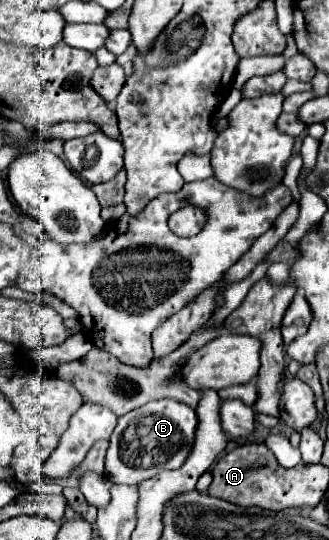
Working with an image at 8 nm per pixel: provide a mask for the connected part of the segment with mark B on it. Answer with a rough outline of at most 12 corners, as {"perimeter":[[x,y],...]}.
{"perimeter":[[176,399],[118,417],[106,477],[138,485],[178,469],[198,419]]}

